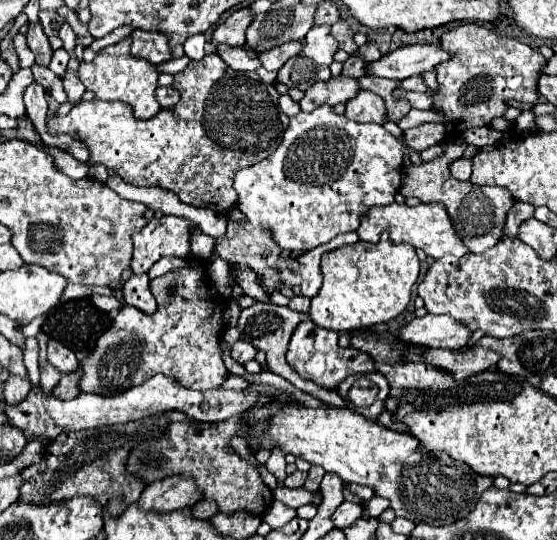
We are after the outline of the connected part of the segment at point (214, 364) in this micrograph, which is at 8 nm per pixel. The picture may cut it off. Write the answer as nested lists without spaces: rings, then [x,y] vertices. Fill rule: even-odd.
[[[203,264],[193,268],[171,270],[151,280],[157,298],[157,312],[143,314],[137,308],[123,306],[115,316],[115,324],[107,330],[93,350],[81,360],[81,392],[97,392],[111,396],[143,384],[153,374],[173,376],[191,390],[219,388],[227,380],[227,368],[221,360],[219,338],[223,334],[223,310],[227,300],[211,286]]]

